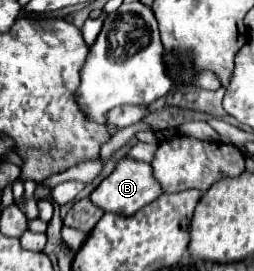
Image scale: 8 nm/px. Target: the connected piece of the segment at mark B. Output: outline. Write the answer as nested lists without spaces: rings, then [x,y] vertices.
[[[123,158],[117,162],[115,170],[91,192],[89,200],[101,208],[103,212],[115,212],[121,216],[133,216],[137,210],[153,202],[161,194],[161,186],[151,178],[151,166],[145,162],[135,162],[129,158]]]

